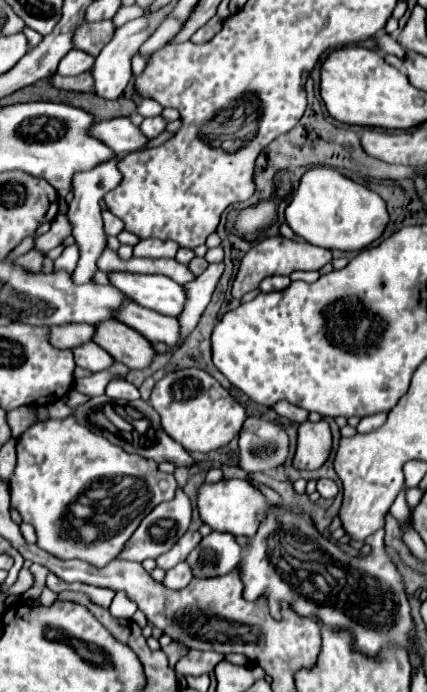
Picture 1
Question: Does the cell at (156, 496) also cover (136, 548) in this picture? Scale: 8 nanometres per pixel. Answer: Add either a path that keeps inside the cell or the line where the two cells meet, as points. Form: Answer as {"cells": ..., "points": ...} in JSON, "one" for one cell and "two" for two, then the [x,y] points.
{"cells":"two","points":[[117,559],[119,553],[123,551],[125,543],[136,531],[140,522],[158,504],[172,501],[173,497],[175,497],[179,484],[173,474]]}

